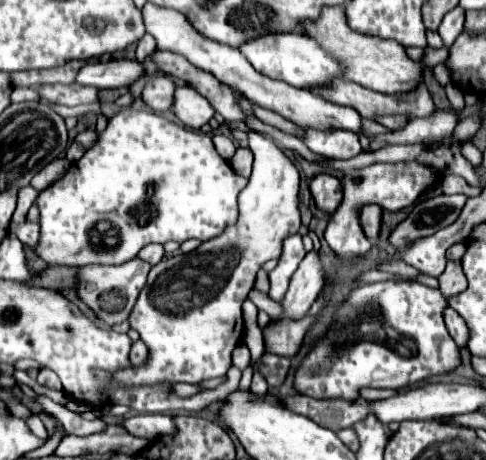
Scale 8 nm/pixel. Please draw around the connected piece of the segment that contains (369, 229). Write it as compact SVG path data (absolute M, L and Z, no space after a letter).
M366 205L362 209L362 229L370 241L374 241L380 235L382 225L382 209L378 205Z

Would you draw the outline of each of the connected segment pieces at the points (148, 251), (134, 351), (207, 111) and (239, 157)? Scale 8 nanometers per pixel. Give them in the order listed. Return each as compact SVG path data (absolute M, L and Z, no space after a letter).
M146 245L144 249L140 249L138 257L142 261L148 261L150 265L156 265L164 257L164 249L162 249L162 245Z
M136 341L134 345L132 345L132 349L130 349L130 363L134 365L134 367L138 367L138 365L142 365L142 361L146 361L146 345L142 343L142 341Z
M182 85L174 91L172 113L182 125L192 129L200 129L214 117L214 109L210 109L210 103L204 97L198 97L198 93L194 93L194 89L190 89L188 85Z
M240 147L236 151L236 155L230 159L232 169L242 175L242 177L250 177L250 169L252 169L252 151L248 147Z

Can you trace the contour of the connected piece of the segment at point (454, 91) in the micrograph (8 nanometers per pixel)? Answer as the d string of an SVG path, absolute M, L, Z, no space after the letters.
M452 82L445 86L445 92L451 106L462 112L465 108L463 93Z

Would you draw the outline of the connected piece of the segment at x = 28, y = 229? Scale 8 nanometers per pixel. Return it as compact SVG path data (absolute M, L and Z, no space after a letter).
M24 221L24 223L12 223L10 225L10 231L28 247L34 247L38 243L38 237L40 237L40 227L38 223L32 223L32 221Z

